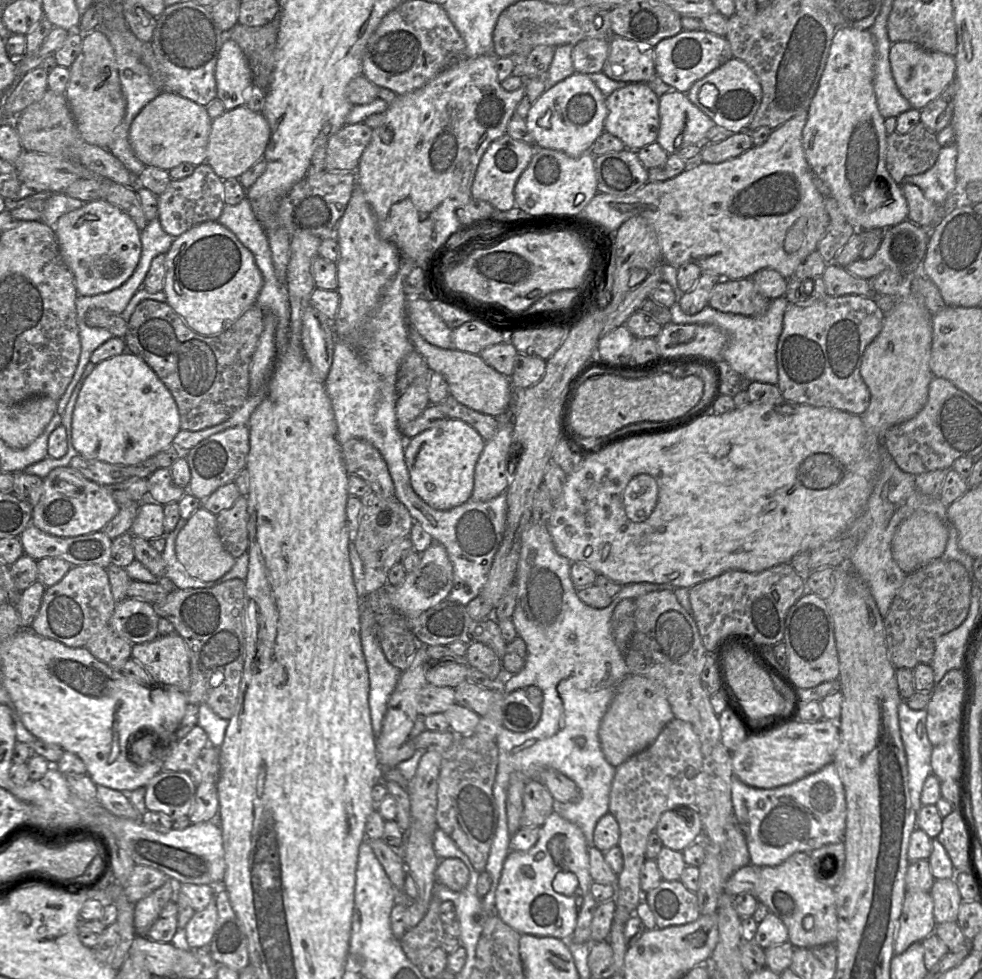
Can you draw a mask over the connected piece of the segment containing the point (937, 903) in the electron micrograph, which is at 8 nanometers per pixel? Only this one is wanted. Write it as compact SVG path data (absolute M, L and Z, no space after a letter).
M954 878L937 879L930 890L934 902L934 918L937 924L957 922L963 901Z

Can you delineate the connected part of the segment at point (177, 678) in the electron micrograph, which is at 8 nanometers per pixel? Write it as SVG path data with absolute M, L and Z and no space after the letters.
M177 633L158 635L154 640L132 644L131 658L137 661L155 684L187 692L190 687L190 657L184 639Z

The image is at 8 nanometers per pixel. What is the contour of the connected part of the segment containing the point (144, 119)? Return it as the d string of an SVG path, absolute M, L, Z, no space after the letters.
M162 91L132 121L129 143L136 157L145 166L166 171L181 163L198 166L206 163L211 122L205 106L171 91Z

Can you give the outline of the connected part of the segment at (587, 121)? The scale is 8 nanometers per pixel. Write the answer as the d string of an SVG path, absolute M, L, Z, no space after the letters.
M574 73L547 88L532 105L525 118L536 148L557 150L578 158L590 151L604 131L606 97L586 74Z

